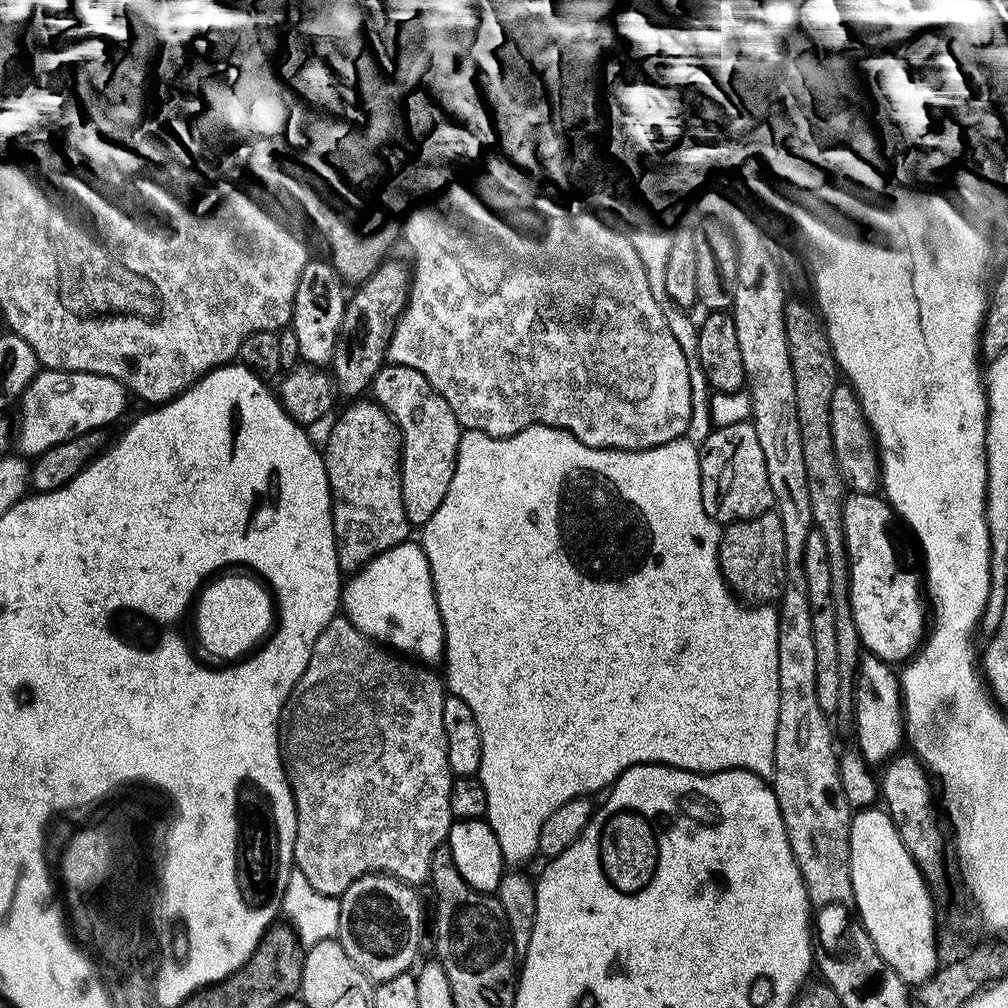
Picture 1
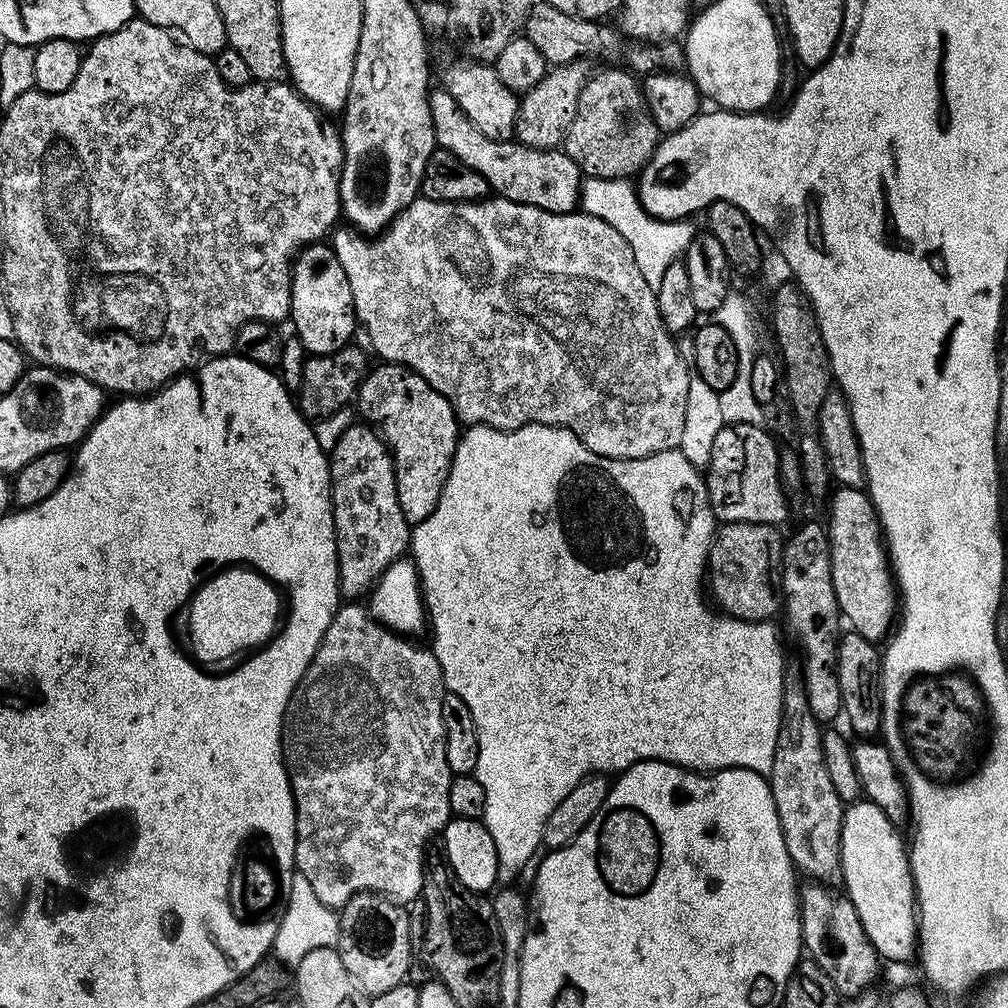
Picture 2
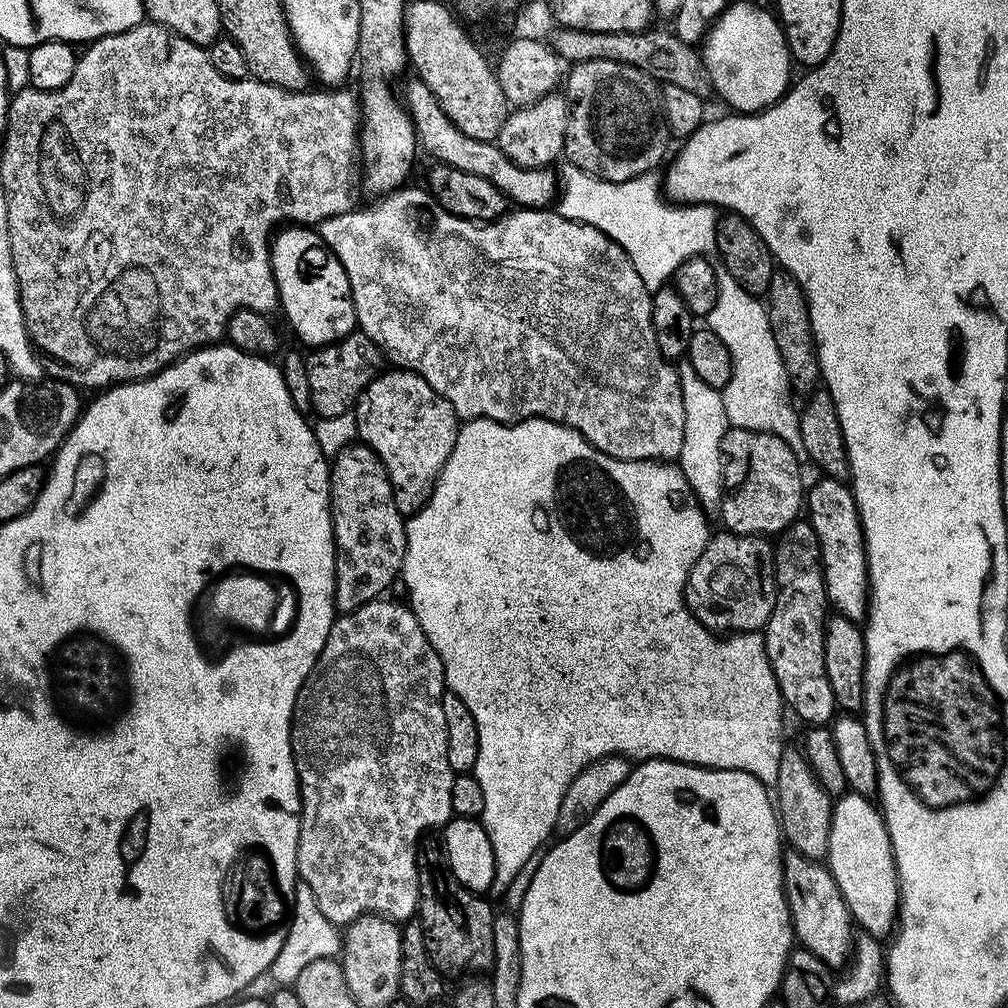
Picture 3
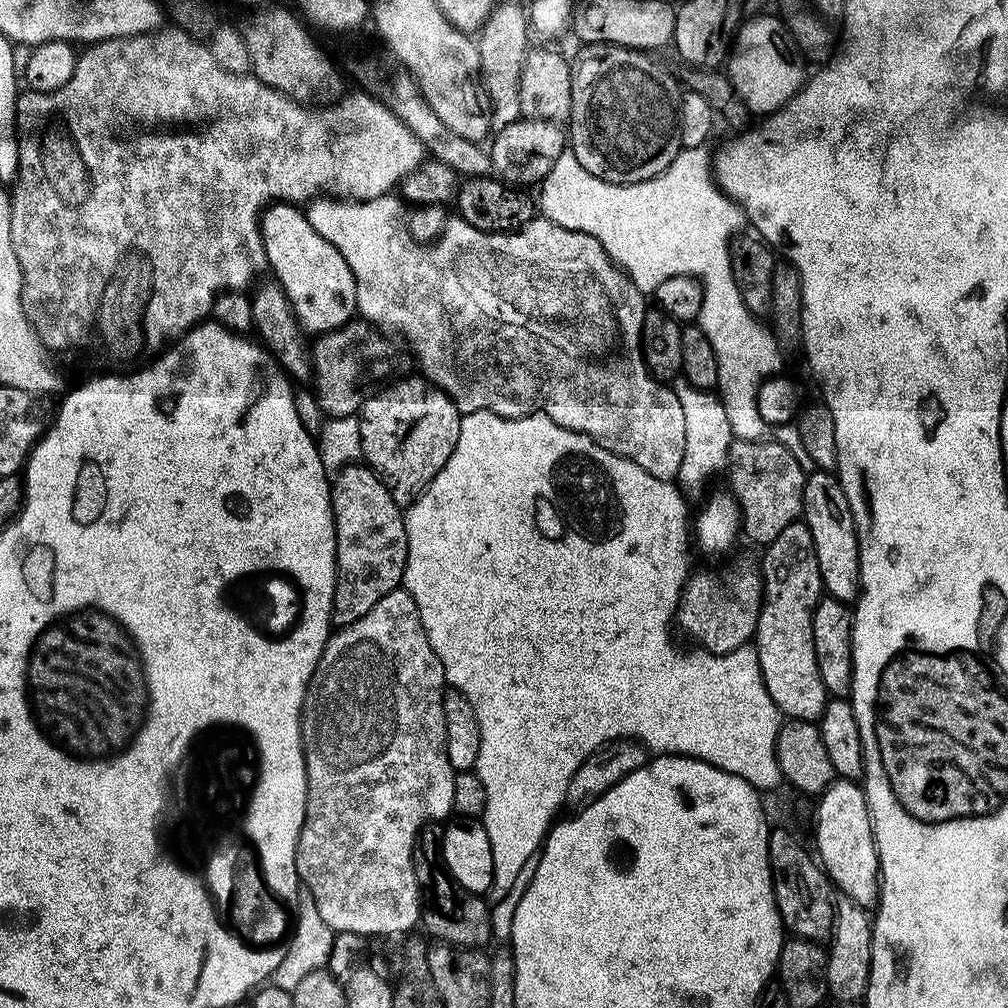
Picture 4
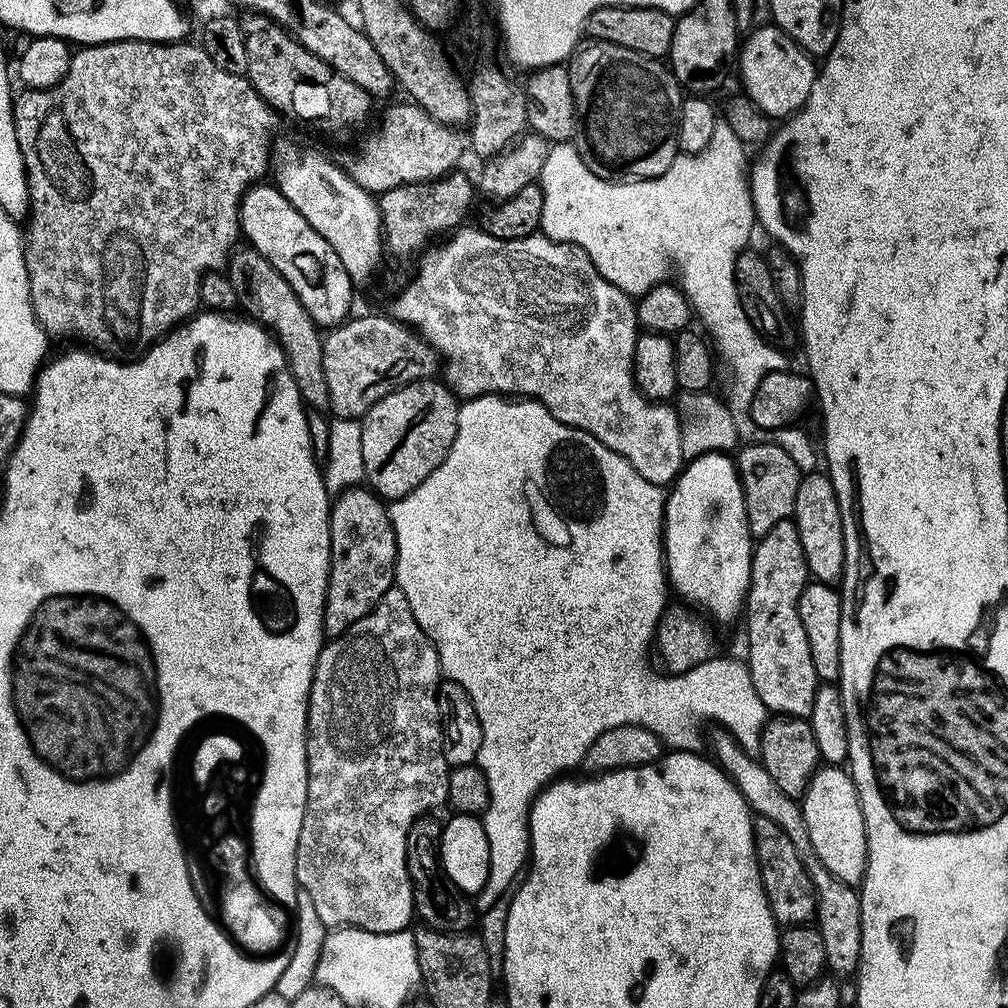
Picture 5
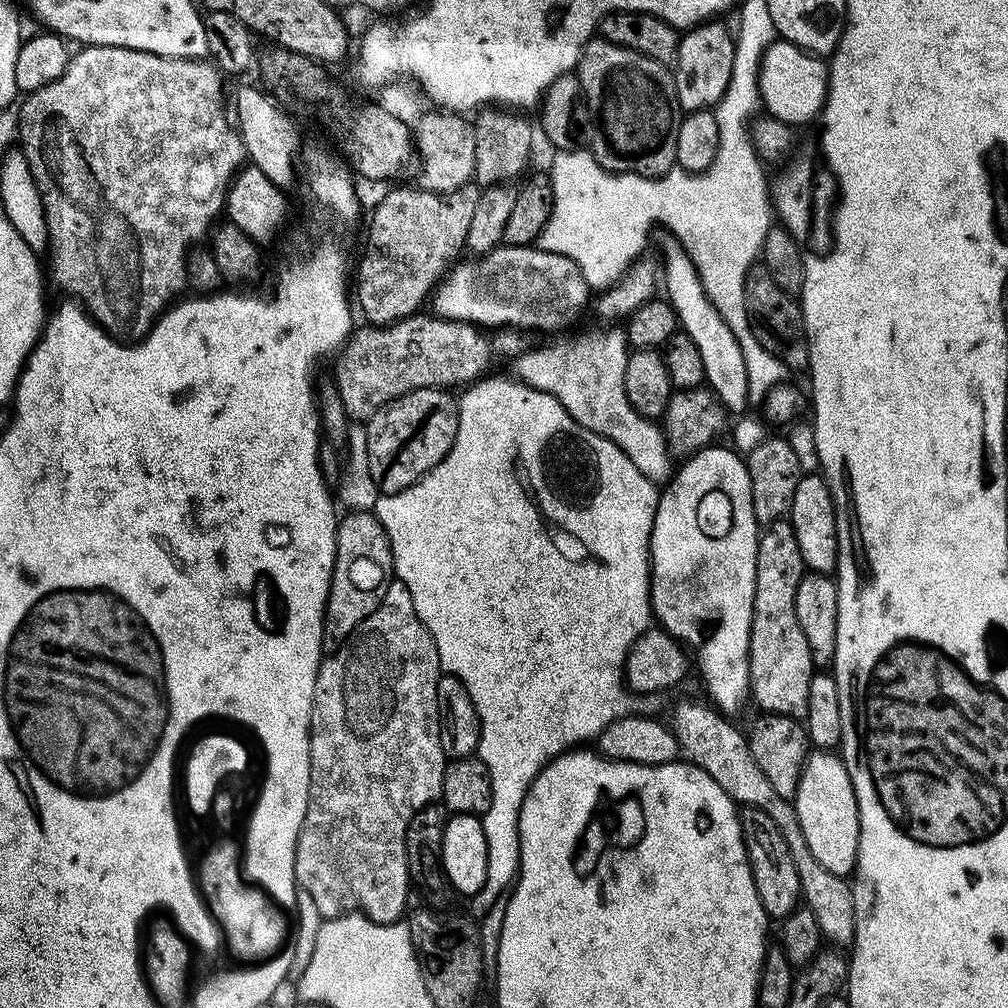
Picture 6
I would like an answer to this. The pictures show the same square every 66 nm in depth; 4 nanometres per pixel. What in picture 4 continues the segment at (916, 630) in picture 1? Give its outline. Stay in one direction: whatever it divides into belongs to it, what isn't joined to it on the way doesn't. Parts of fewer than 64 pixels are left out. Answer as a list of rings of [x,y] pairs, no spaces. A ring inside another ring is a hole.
[[[816,470],[813,473],[804,482],[802,523],[810,530],[810,538],[814,538],[820,583],[827,595],[836,600],[852,602],[860,591],[858,538],[852,525],[852,511],[846,502],[840,481],[831,471]]]

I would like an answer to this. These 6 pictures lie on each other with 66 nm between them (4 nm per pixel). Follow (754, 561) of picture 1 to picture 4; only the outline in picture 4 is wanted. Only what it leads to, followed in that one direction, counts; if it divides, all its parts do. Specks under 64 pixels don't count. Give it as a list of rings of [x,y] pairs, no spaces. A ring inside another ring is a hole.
[[[738,560],[718,574],[712,570],[693,571],[679,596],[674,622],[686,635],[697,640],[701,649],[721,656],[745,647],[755,637],[763,602],[761,569],[748,560]]]

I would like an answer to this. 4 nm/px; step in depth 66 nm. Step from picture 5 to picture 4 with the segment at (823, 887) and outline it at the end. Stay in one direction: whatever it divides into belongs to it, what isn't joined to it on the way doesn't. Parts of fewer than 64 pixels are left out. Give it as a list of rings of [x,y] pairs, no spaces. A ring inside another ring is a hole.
[[[841,895],[835,901],[830,945],[827,947],[828,995],[834,1001],[848,1004],[864,991],[869,991],[874,976],[874,920],[869,909],[858,906],[850,897]]]

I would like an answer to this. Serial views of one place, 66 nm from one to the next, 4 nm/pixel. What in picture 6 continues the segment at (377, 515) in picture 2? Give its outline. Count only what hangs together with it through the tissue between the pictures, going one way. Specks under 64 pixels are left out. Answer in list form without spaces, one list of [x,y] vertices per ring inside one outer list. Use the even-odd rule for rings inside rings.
[[[345,511],[336,526],[336,557],[324,611],[325,653],[338,651],[349,634],[367,616],[374,614],[374,610],[378,610],[393,572],[390,538],[382,522],[378,522],[375,511]]]

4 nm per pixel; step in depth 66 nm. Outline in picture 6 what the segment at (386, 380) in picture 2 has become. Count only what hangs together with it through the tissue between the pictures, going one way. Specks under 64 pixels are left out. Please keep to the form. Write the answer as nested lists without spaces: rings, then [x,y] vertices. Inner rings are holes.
[[[419,388],[390,401],[367,421],[369,476],[380,494],[401,492],[414,486],[450,454],[460,421],[460,405],[452,395],[443,388]]]

